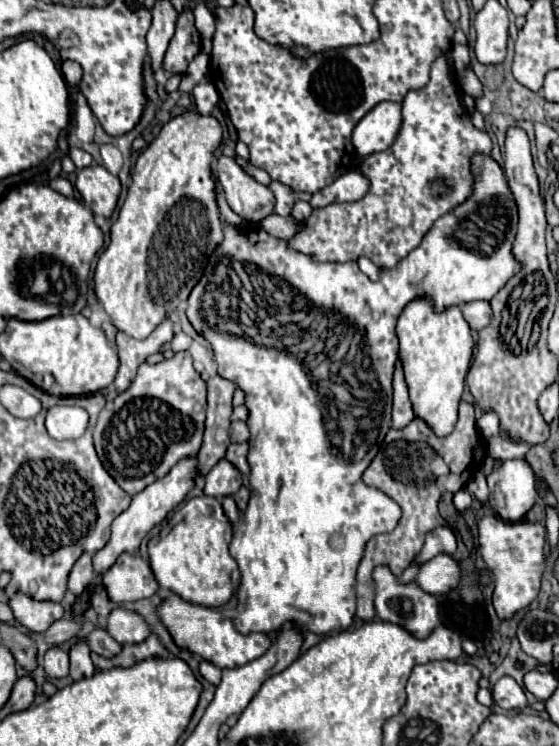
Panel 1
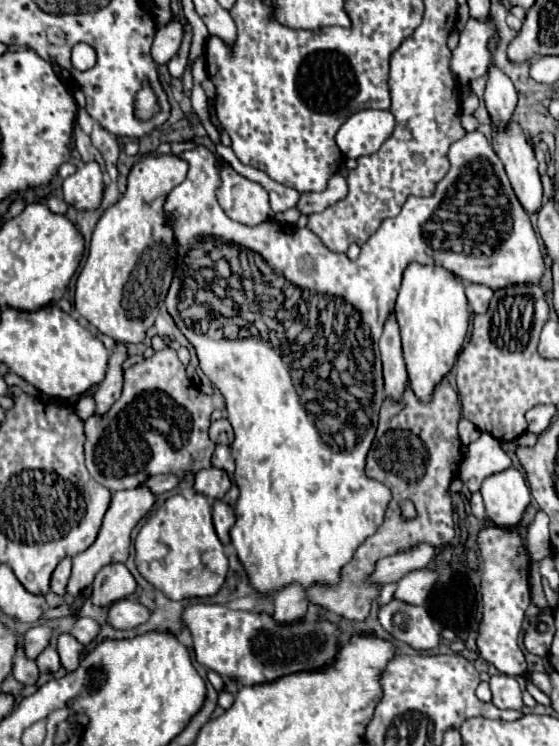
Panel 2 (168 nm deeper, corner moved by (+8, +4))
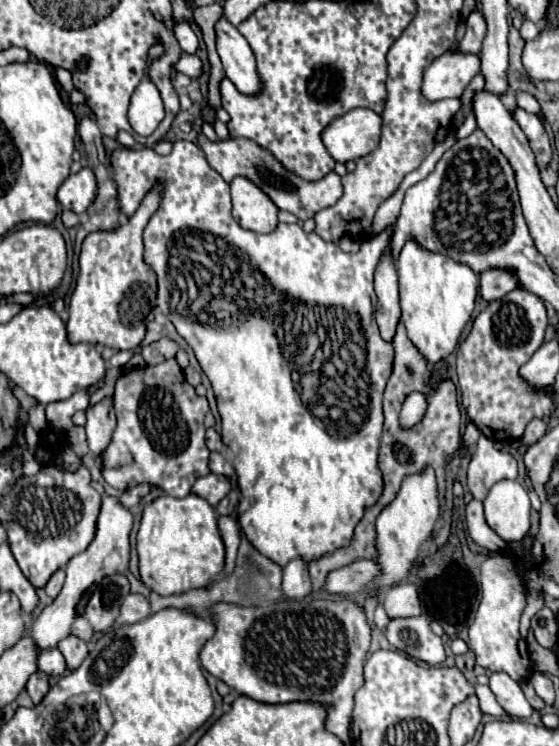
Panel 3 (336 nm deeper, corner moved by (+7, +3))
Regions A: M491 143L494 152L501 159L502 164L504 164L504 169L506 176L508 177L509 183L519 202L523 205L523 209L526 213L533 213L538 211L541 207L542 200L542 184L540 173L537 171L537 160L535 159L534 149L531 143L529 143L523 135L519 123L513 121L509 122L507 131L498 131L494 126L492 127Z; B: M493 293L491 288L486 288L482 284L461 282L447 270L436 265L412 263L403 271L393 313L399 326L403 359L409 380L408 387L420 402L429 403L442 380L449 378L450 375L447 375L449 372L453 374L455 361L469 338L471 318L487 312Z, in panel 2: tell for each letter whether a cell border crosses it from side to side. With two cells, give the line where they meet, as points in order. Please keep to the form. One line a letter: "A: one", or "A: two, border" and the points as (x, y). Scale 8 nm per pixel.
A: one
B: two, border (466, 283), (463, 290), (471, 316)

